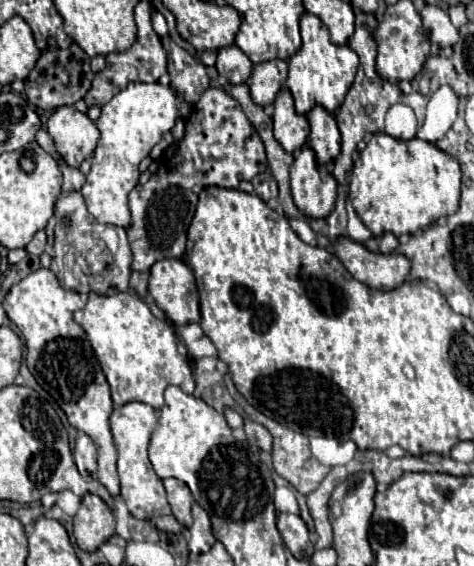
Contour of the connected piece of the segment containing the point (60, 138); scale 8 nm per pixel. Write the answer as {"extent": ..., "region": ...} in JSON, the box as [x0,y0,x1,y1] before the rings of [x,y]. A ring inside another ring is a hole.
{"extent":[47,107,99,169],"region":[[[63,107],[49,117],[47,125],[63,163],[77,169],[85,159],[93,157],[99,131],[87,115],[79,113],[75,107]]]}

